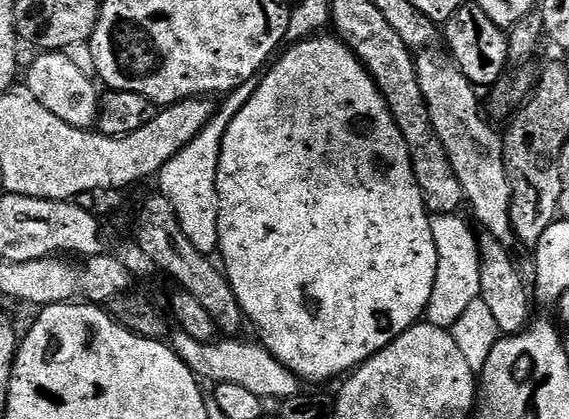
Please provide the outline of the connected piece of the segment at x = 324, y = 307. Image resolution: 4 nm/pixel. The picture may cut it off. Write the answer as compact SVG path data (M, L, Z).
M329 33L294 42L292 46L285 56L282 54L260 76L256 84L257 92L241 108L233 111L231 125L227 125L217 166L217 246L225 277L239 301L241 312L251 327L253 323L257 330L256 338L261 346L306 384L325 383L336 375L344 376L360 367L372 355L379 354L384 347L394 343L407 329L414 327L426 314L436 279L436 249L429 224L431 213L426 209L425 198L415 181L403 133L399 133L393 114L367 68L358 61L348 45Z

